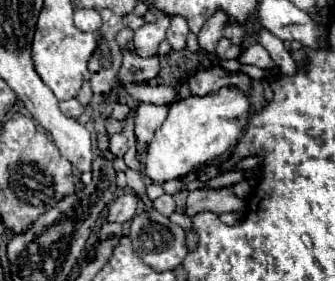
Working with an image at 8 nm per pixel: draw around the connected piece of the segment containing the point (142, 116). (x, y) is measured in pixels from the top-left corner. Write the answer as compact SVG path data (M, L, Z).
M138 103L134 107L134 131L136 131L136 147L138 151L144 151L150 139L154 137L154 131L164 123L168 115L166 105L154 105L154 103Z

